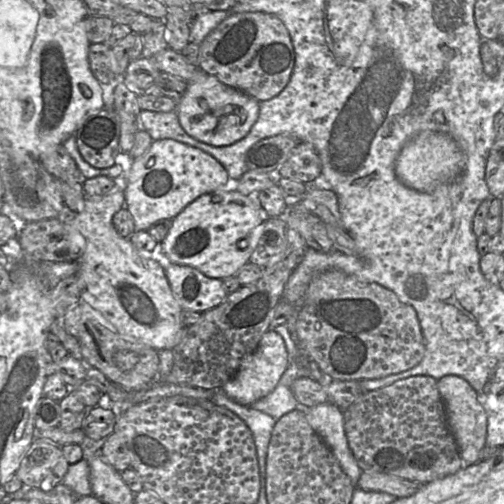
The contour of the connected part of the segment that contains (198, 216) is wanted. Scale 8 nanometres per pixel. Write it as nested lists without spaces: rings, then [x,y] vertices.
[[[220,188],[201,195],[173,219],[172,226],[162,241],[163,251],[172,263],[192,266],[208,277],[223,280],[235,276],[244,265],[251,263],[250,257],[263,234],[264,223],[264,209],[257,205],[253,196],[242,194],[238,190]]]

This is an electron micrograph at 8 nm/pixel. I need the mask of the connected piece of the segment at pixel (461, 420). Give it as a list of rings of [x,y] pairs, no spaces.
[[[447,375],[437,380],[437,388],[442,398],[447,424],[456,441],[464,466],[474,465],[487,457],[487,415],[477,399],[471,385],[457,375]]]

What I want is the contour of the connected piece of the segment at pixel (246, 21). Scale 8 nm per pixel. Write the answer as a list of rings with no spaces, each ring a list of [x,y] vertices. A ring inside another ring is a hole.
[[[245,12],[227,17],[203,40],[198,68],[257,101],[267,101],[287,86],[295,58],[290,32],[278,17],[265,12]]]

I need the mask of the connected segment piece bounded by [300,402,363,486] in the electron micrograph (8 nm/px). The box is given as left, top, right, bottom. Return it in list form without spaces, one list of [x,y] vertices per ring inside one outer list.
[[[326,402],[313,407],[303,407],[312,428],[320,435],[338,460],[343,471],[356,486],[363,470],[359,467],[347,441],[343,410]]]

